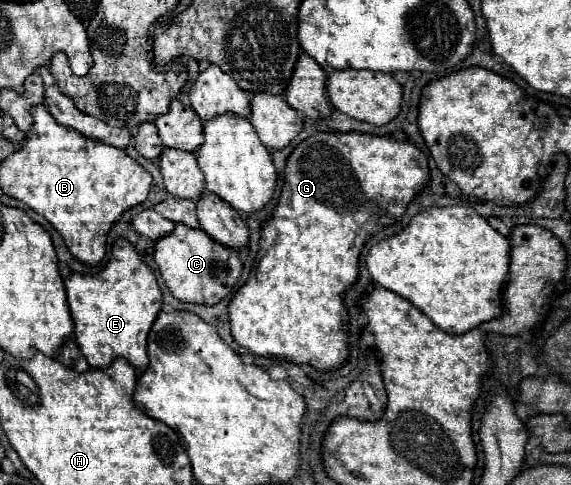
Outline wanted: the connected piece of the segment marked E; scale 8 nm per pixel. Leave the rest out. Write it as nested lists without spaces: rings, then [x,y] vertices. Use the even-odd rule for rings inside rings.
[[[117,239],[113,243],[109,263],[105,265],[103,271],[99,271],[95,275],[75,275],[73,273],[69,279],[65,279],[65,287],[67,287],[67,301],[69,301],[71,317],[75,323],[75,341],[81,347],[83,355],[87,357],[89,365],[93,369],[103,369],[103,367],[107,369],[117,357],[125,357],[135,369],[139,367],[139,371],[145,371],[149,365],[147,337],[149,337],[151,325],[155,323],[157,315],[163,309],[163,293],[157,285],[155,273],[151,271],[149,265],[145,265],[139,259],[139,255],[131,247],[131,243],[125,239]]]

